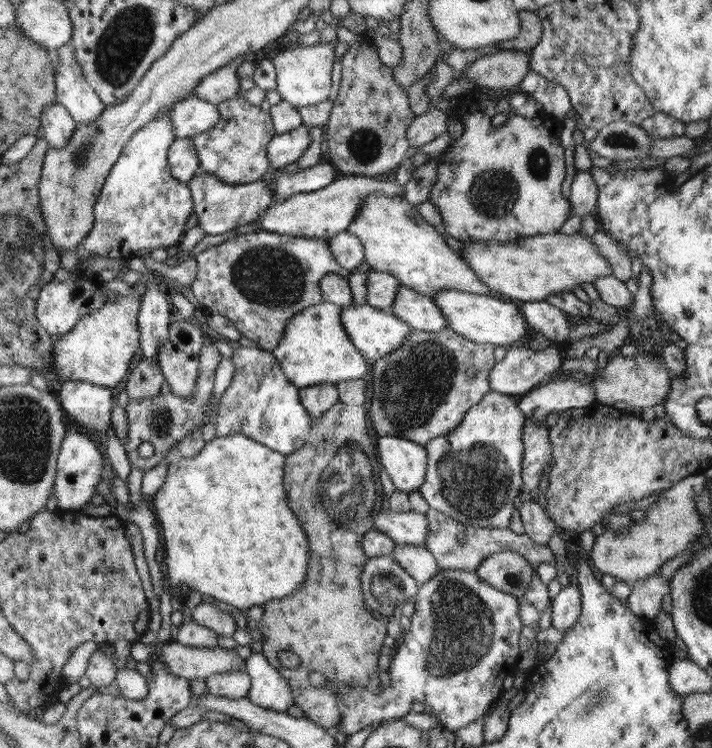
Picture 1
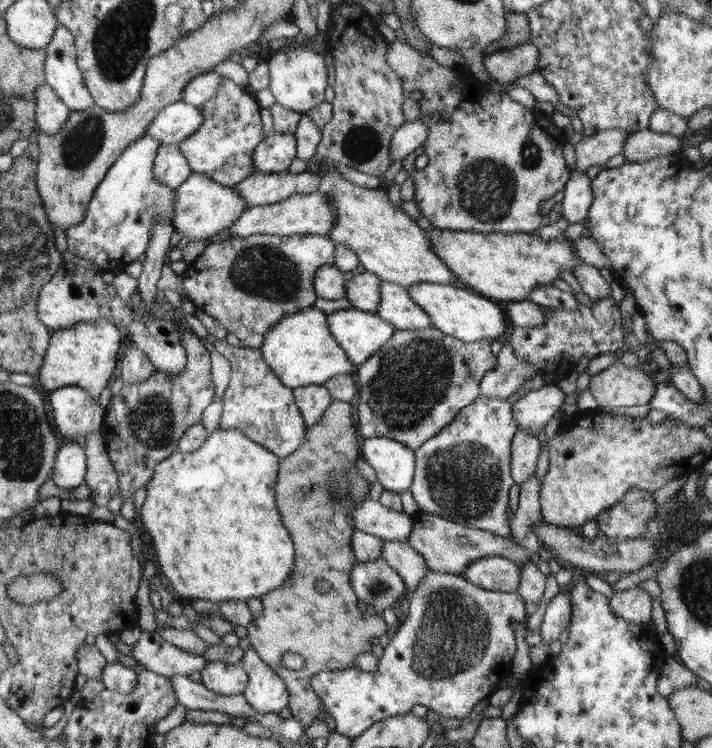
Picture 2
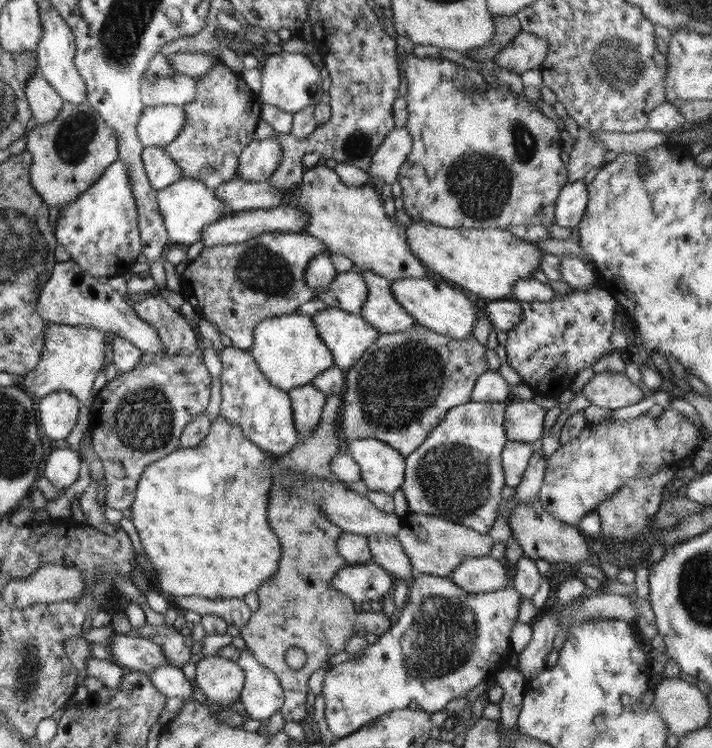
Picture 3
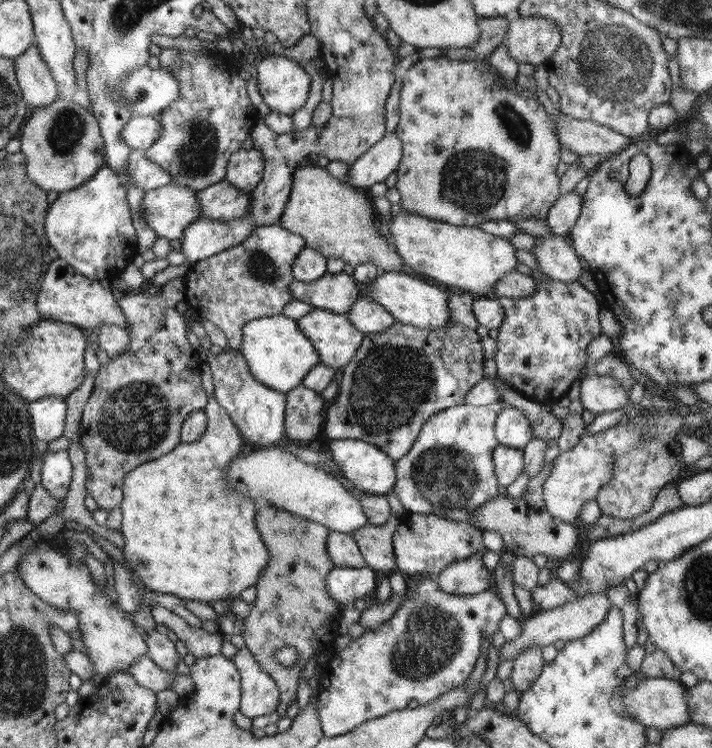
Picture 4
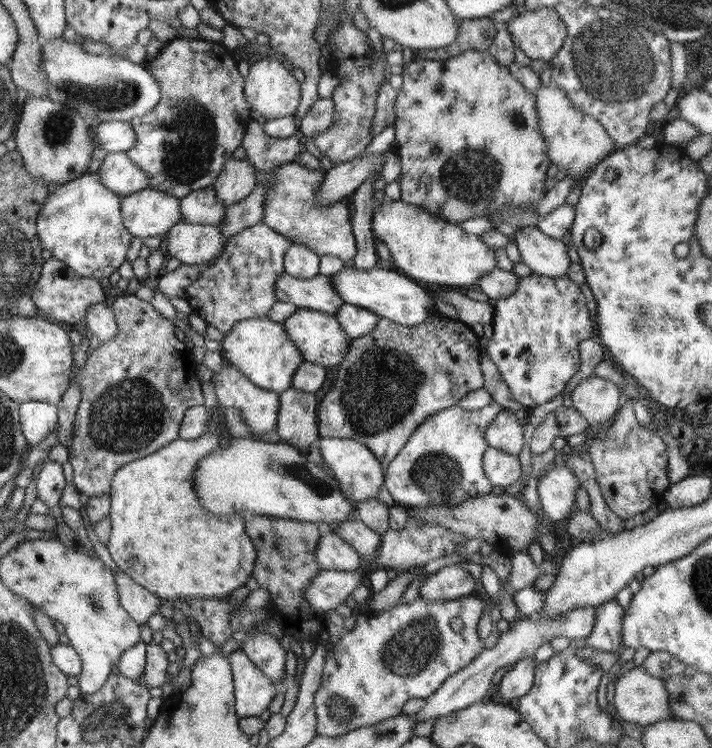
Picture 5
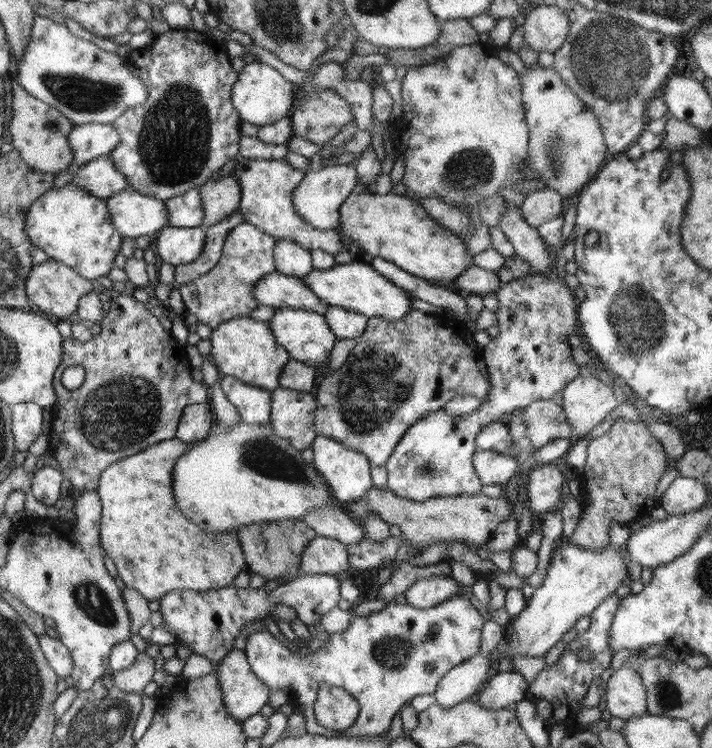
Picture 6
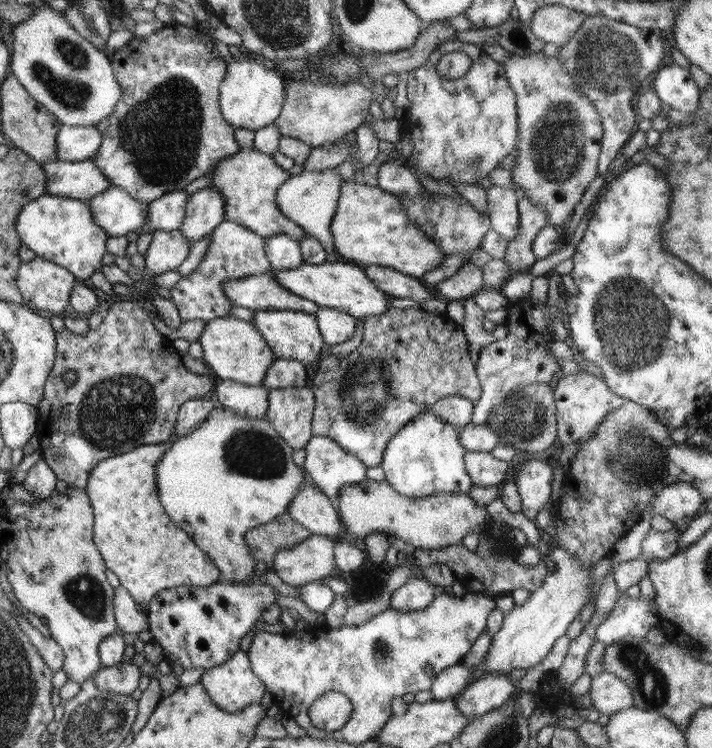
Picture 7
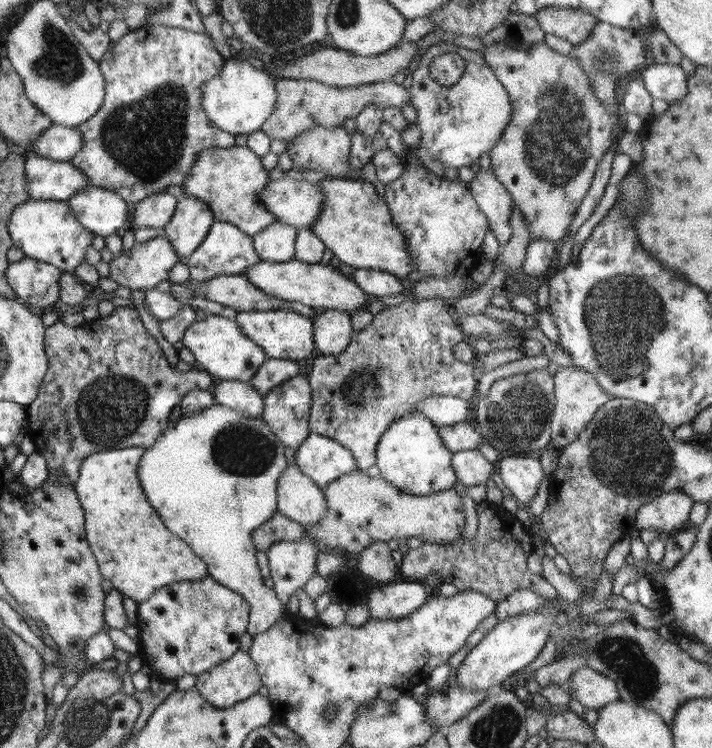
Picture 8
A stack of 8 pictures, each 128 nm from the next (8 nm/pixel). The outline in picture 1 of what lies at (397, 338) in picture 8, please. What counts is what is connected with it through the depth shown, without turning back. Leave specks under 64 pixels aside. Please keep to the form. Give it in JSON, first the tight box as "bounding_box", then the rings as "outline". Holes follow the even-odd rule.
{"bounding_box":[366,328,495,445],"outline":[[[450,328],[440,332],[412,330],[400,348],[372,363],[366,400],[368,418],[372,421],[371,432],[380,437],[406,438],[425,445],[432,438],[454,430],[462,422],[464,414],[491,391],[488,376],[495,365],[494,349],[492,344],[468,340]]]}

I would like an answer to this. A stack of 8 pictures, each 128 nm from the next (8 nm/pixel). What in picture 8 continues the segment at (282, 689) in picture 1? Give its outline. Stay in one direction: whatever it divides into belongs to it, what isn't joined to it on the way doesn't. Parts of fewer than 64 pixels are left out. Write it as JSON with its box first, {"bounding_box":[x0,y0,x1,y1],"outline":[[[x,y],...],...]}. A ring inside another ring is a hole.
{"bounding_box":[196,651,263,709],"outline":[[[236,651],[222,664],[196,675],[196,689],[215,708],[228,709],[259,694],[263,685],[248,653]]]}

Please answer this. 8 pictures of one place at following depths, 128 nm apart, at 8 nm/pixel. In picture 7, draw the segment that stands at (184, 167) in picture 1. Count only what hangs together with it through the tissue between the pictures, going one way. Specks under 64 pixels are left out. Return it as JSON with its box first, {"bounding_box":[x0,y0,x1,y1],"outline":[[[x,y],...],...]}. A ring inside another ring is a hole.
{"bounding_box":[42,160,112,201],"outline":[[[93,160],[83,162],[50,162],[42,165],[46,171],[46,194],[88,201],[112,186]]]}

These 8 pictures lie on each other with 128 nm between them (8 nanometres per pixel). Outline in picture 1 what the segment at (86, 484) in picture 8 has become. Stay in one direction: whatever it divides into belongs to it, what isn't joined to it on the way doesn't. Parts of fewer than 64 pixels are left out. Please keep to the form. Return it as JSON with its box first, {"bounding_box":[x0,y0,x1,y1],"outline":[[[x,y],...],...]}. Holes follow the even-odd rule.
{"bounding_box":[150,433,311,612],"outline":[[[240,433],[232,436],[214,437],[209,442],[205,442],[204,448],[200,450],[200,454],[196,454],[194,458],[178,456],[178,458],[170,462],[166,482],[154,494],[150,505],[152,505],[156,517],[160,520],[160,526],[162,526],[165,563],[168,565],[168,578],[170,578],[172,587],[179,583],[188,585],[192,591],[198,591],[202,595],[210,595],[214,599],[234,606],[244,612],[248,612],[253,606],[264,606],[275,599],[290,597],[303,588],[311,562],[310,543],[308,543],[308,537],[304,533],[302,523],[296,518],[292,508],[288,506],[288,495],[284,491],[284,466],[286,458],[287,455],[280,453],[280,451],[272,450],[268,446],[252,440],[252,437]]]}

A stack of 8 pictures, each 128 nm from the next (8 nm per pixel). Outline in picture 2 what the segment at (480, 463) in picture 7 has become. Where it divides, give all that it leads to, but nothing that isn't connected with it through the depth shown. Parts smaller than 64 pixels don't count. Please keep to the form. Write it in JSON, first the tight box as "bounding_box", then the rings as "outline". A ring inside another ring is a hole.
{"bounding_box":[510,429,542,484],"outline":[[[517,429],[512,440],[510,470],[516,484],[526,482],[536,472],[536,464],[542,452],[540,435]]]}

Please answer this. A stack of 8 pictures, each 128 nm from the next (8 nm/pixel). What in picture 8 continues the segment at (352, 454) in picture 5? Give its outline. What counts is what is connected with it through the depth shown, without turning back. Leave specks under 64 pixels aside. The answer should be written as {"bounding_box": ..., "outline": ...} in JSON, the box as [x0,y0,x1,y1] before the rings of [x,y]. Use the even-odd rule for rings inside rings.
{"bounding_box":[296,434,358,490],"outline":[[[308,434],[296,448],[296,466],[322,490],[342,474],[358,471],[356,459],[349,449],[321,434]]]}

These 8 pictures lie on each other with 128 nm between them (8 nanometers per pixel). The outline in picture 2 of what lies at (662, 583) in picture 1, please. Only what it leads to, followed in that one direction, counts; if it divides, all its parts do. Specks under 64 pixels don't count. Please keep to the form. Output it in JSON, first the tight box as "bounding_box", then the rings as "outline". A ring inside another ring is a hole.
{"bounding_box":[610,586,652,625],"outline":[[[638,586],[615,593],[610,597],[610,607],[627,622],[647,625],[651,622],[652,600],[652,596]]]}

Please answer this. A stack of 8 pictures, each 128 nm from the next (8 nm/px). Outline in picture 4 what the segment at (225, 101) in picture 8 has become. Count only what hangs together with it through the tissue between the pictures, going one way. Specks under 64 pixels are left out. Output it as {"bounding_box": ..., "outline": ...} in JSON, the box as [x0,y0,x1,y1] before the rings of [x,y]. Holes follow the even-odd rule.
{"bounding_box":[257,54,311,117],"outline":[[[270,54],[257,68],[258,89],[271,112],[292,117],[306,105],[311,76],[294,59]]]}

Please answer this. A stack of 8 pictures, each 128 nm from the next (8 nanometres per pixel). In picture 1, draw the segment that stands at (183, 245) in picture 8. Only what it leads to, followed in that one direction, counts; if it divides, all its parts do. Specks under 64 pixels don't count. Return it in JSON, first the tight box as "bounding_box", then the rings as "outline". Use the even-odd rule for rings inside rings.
{"bounding_box":[267,125,311,169],"outline":[[[306,125],[298,126],[294,130],[274,135],[267,149],[270,169],[286,167],[297,163],[300,156],[311,146],[309,128]]]}

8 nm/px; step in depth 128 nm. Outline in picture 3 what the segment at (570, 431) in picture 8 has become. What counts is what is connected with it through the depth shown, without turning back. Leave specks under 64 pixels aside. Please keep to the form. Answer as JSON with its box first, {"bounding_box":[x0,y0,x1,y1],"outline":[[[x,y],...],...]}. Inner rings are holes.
{"bounding_box":[581,371,644,410],"outline":[[[612,371],[594,373],[581,392],[592,405],[612,410],[638,404],[644,398],[644,391],[625,373]]]}

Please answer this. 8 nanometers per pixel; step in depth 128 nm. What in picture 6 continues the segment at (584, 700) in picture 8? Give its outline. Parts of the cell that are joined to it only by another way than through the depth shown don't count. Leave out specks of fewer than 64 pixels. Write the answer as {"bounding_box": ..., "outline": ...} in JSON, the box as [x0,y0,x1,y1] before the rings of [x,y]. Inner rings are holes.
{"bounding_box":[606,667,648,720],"outline":[[[624,667],[616,670],[607,681],[606,710],[611,716],[627,720],[648,714],[648,700],[642,675],[638,669]]]}

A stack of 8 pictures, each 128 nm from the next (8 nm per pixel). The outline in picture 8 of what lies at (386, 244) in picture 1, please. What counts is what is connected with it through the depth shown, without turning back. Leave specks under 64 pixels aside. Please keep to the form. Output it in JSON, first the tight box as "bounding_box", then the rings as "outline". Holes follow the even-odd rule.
{"bounding_box":[180,146,279,235],"outline":[[[247,146],[207,149],[199,155],[190,174],[180,185],[184,196],[194,195],[206,201],[211,212],[214,212],[215,221],[228,222],[244,233],[254,235],[279,222],[260,199],[264,186],[270,182],[268,171],[262,165],[262,157],[257,156]]]}

